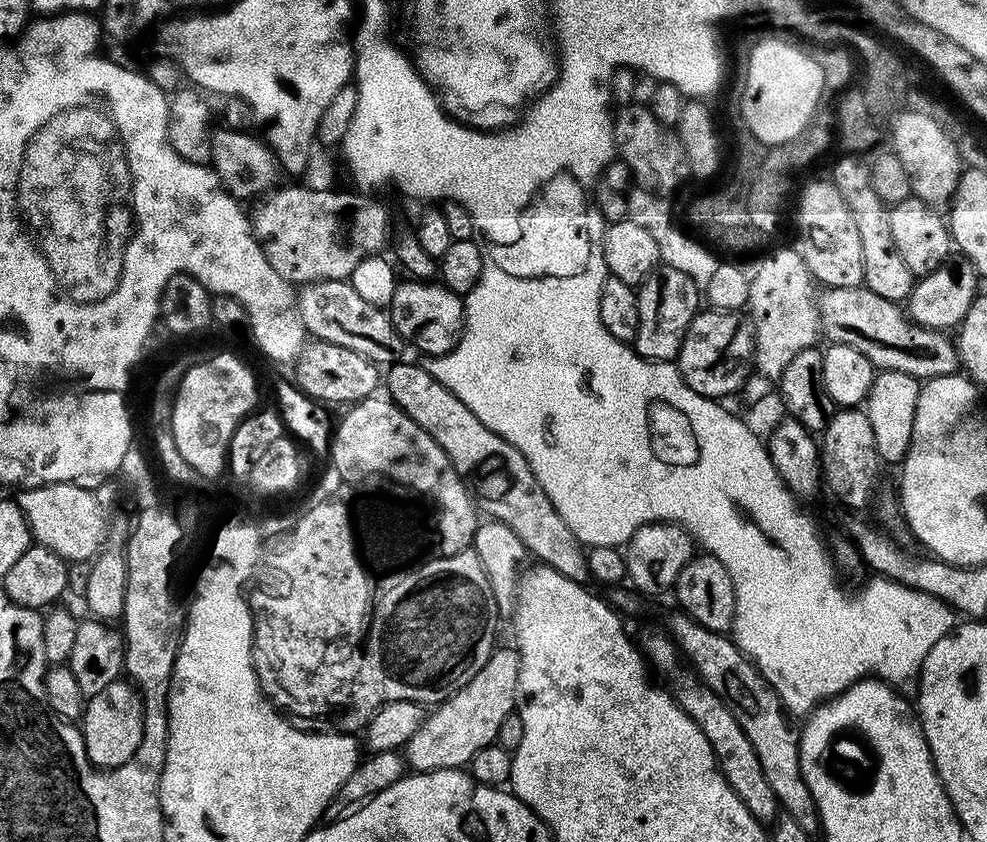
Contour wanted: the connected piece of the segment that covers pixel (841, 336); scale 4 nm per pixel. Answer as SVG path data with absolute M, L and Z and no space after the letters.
M825 287L818 296L820 330L825 341L862 350L873 369L901 372L923 382L934 376L951 376L957 371L958 348L947 331L923 328L914 323L897 301L887 300L866 287Z

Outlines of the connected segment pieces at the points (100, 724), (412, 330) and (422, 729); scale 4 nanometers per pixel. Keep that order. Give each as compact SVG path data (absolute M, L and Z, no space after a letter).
M125 682L106 686L102 694L91 697L82 713L82 731L90 762L105 769L125 764L135 754L136 747L144 737L145 709L142 707L142 696Z
M404 278L397 283L386 313L405 342L435 358L446 355L459 342L464 331L464 305L465 301L445 284Z
M497 647L491 658L486 662L486 666L482 666L482 670L478 670L478 674L474 674L474 678L470 678L470 682L466 686L459 688L449 700L443 700L441 704L435 705L425 715L422 726L418 726L418 734L414 734L414 738L410 738L410 742L405 744L402 749L407 767L413 773L437 772L447 768L460 770L470 763L474 754L478 754L478 750L497 743L499 736L496 735L503 730L508 715L511 712L513 715L516 708L519 673L520 653L516 651L515 647Z

